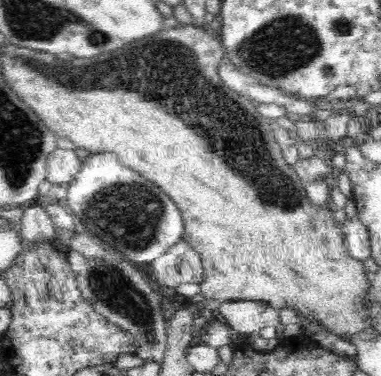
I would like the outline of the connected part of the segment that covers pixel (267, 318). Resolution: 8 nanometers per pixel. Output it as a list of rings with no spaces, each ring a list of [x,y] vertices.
[[[224,301],[217,314],[244,336],[259,334],[263,327],[280,329],[279,309],[266,301]]]

